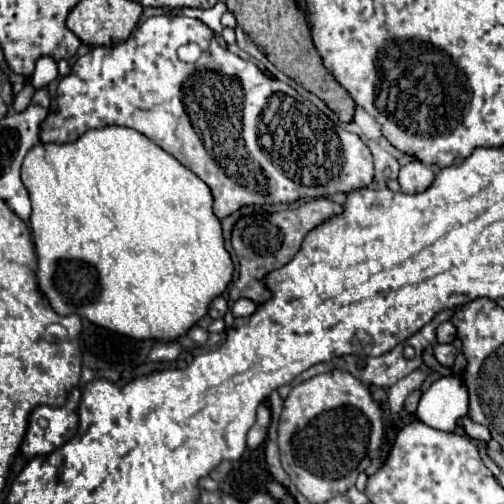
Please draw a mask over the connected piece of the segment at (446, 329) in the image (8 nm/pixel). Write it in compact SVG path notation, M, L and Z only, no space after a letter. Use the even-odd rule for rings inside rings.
M443 323L437 329L437 341L439 343L451 343L455 337L457 337L457 329L455 329L453 323Z

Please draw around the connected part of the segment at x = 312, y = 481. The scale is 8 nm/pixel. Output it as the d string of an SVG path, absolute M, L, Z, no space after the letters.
M333 369L291 389L279 419L277 443L283 469L303 497L311 503L327 503L351 489L357 475L379 455L383 413L359 379L343 369Z

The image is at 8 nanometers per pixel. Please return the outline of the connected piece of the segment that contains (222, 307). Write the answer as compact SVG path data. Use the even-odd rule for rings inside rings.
M215 297L213 301L211 301L211 305L209 305L209 317L211 319L219 319L219 317L223 317L227 313L227 303L225 303L225 299L223 297Z

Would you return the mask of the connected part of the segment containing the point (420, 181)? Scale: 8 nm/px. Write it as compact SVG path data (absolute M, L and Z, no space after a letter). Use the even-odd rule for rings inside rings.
M411 161L399 171L399 185L403 193L421 193L433 183L433 179L435 173L421 161Z

